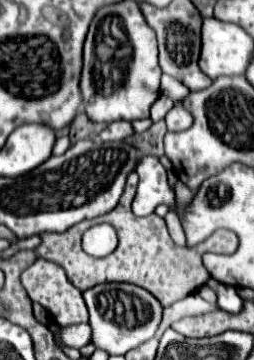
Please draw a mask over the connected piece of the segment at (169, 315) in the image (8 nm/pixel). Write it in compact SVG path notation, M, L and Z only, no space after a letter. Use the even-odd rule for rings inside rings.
M189 293L187 297L179 299L177 303L173 303L171 307L167 307L163 311L163 319L161 319L161 325L159 325L159 331L163 333L167 327L171 327L171 323L175 323L177 319L183 319L187 315L201 315L201 313L207 313L207 311L213 311L217 305L213 303L207 303L205 299L201 299L197 293Z

